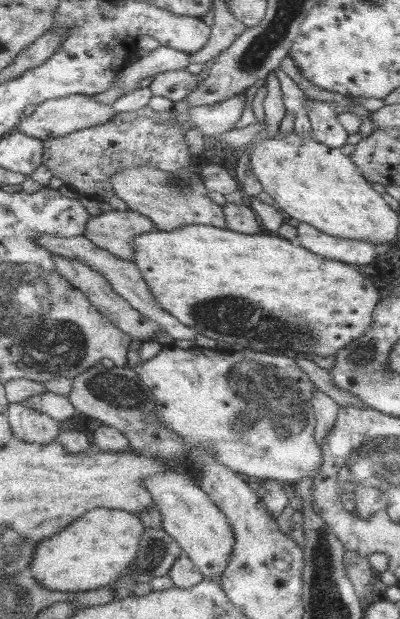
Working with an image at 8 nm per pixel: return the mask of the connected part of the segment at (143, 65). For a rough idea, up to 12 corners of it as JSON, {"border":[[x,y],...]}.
{"border":[[161,45],[125,65],[112,87],[130,93],[146,77],[184,70],[191,53]]}

